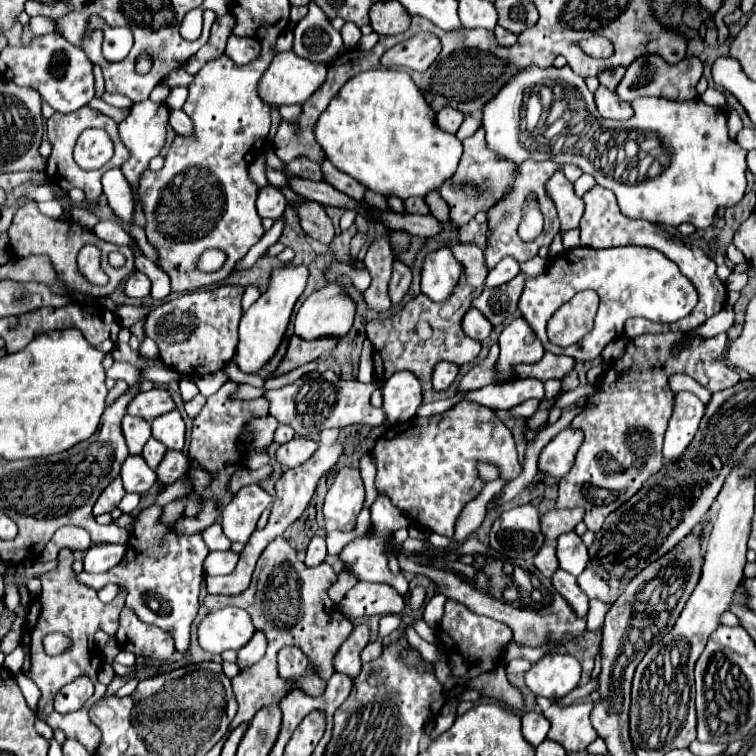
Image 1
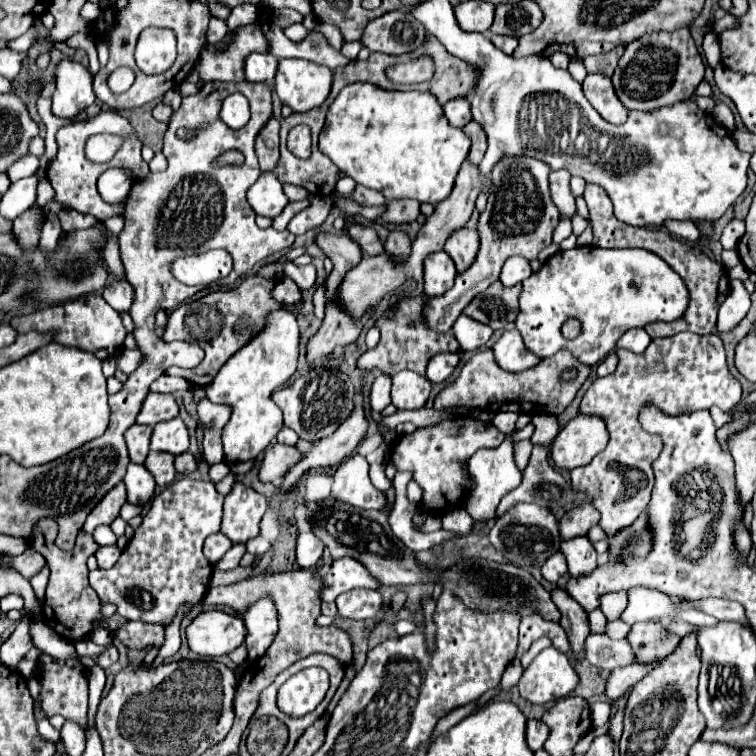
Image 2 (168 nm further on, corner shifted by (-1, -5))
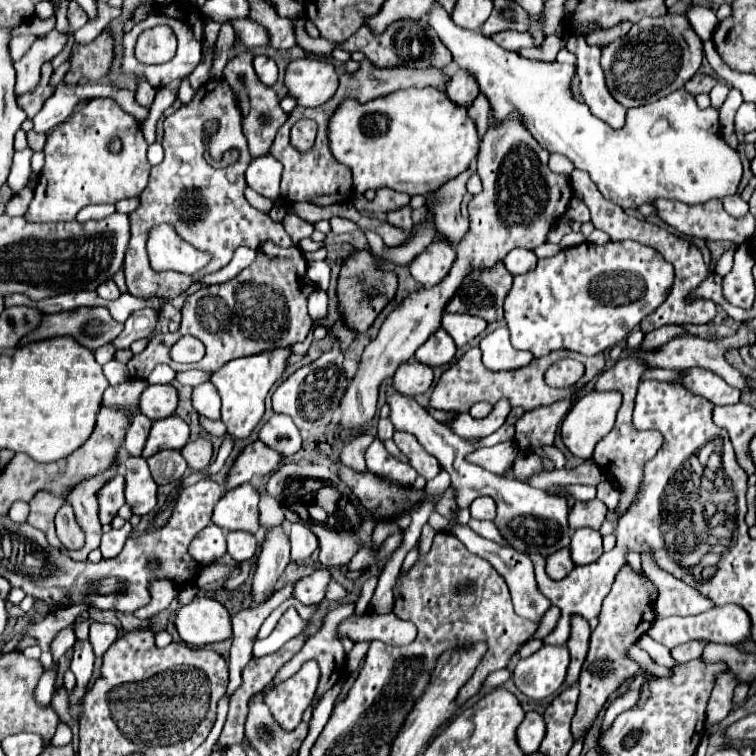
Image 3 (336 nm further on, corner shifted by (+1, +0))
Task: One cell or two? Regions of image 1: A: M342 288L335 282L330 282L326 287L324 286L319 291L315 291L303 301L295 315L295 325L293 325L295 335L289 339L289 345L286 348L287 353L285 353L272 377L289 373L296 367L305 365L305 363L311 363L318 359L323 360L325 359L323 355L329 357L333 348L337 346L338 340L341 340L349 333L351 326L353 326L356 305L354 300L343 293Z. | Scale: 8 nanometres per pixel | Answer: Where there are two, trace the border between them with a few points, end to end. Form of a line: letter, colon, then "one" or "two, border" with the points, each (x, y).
A: two, border (295, 335), (304, 339), (315, 339), (329, 335), (337, 340)

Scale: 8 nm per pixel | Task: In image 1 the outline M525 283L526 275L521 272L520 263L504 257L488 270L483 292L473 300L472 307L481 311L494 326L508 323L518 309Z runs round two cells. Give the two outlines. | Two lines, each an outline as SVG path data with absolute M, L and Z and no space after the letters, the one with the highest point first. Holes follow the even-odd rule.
M504 257L497 265L488 270L484 286L489 288L499 287L514 279L521 272L520 263L512 257Z
M520 272L514 279L499 287L484 286L481 295L473 300L472 307L481 311L481 314L487 317L494 326L508 323L514 318L513 314L518 309L519 298L521 298L525 283L526 275Z

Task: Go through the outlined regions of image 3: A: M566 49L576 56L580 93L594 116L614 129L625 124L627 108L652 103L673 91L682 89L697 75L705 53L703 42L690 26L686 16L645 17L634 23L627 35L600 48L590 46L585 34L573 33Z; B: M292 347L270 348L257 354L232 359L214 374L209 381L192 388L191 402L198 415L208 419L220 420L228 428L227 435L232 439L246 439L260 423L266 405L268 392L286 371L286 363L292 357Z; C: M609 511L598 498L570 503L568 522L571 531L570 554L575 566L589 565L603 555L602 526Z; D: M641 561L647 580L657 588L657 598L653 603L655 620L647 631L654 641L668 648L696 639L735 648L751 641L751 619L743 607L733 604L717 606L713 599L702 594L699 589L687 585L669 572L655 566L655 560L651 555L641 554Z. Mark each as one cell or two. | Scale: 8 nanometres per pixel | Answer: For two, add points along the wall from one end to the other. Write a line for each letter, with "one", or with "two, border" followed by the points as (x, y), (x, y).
A: two, border (601, 48), (599, 62), (603, 71), (606, 88), (626, 108)
B: two, border (208, 382), (214, 387), (220, 400), (221, 418)
C: two, border (571, 531), (580, 527), (589, 527), (601, 531)
D: two, border (717, 606), (693, 615), (670, 615), (655, 618)

